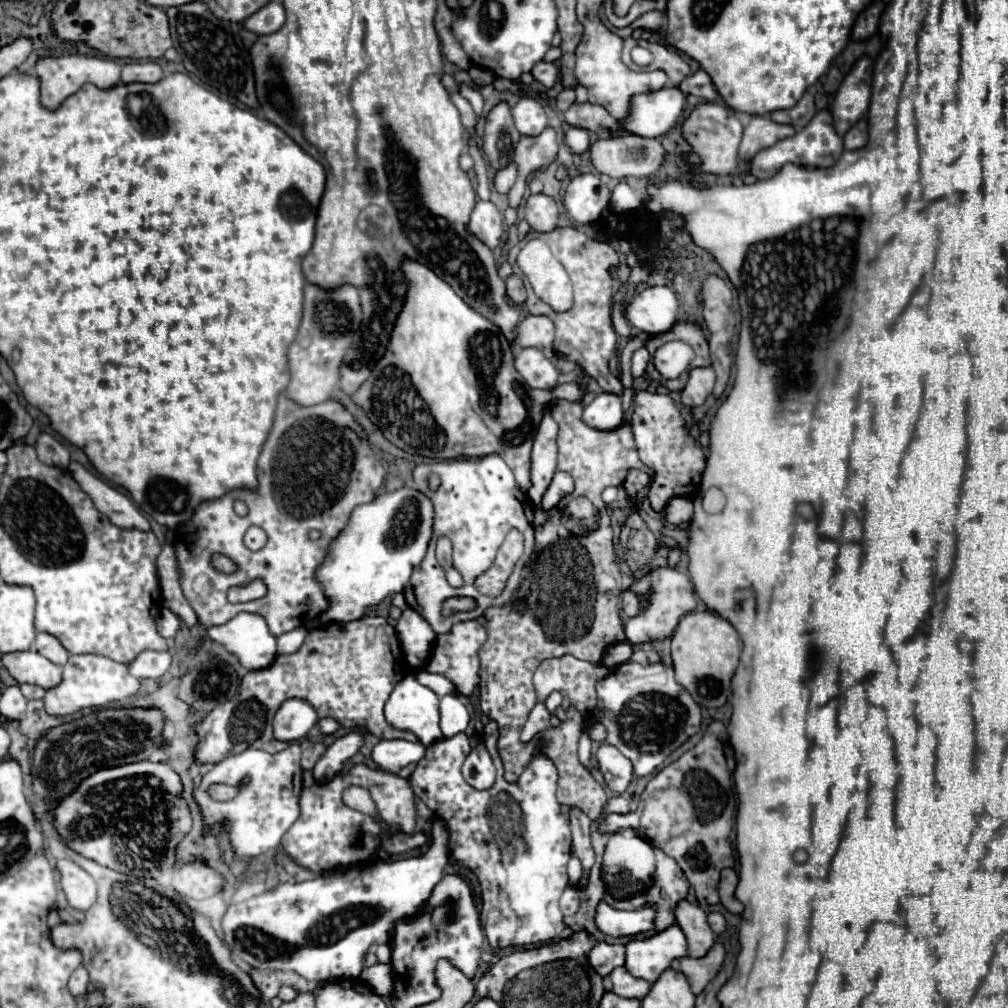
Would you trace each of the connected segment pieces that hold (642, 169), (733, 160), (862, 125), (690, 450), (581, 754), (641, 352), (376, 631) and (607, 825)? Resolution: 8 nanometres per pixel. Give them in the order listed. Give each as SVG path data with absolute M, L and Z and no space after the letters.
M638 135L618 137L618 139L598 139L594 147L590 147L592 163L600 173L606 173L616 179L626 177L656 177L658 167L664 163L664 149L660 139L644 139Z
M712 101L712 103L698 103L690 115L682 123L682 135L692 151L702 161L702 171L712 175L732 175L738 163L738 145L742 139L742 125L736 119L734 111L726 105Z
M860 119L846 135L844 135L844 147L846 149L858 149L864 147L868 141L868 125L866 119Z
M636 393L634 395L634 413L632 413L632 429L636 435L636 447L640 459L656 471L656 479L648 489L648 499L654 511L662 513L672 497L688 497L696 499L700 493L702 471L706 467L704 451L696 445L696 441L686 431L686 421L680 415L670 395L658 393Z
M584 731L582 739L580 739L580 745L578 745L578 759L580 759L580 763L582 763L586 769L590 767L590 737L588 737L586 731Z
M640 347L640 349L634 353L634 357L632 357L632 375L634 375L634 377L642 377L644 371L646 371L648 361L650 361L648 349L646 349L646 347Z
M364 615L362 619L356 619L350 623L330 623L326 627L314 629L306 635L302 647L294 655L278 655L270 667L248 671L240 681L240 693L236 701L222 703L220 707L212 709L202 721L194 725L194 733L198 735L198 743L194 749L194 763L214 765L214 763L220 763L224 757L228 757L230 753L240 753L248 747L264 749L268 753L280 751L280 741L276 741L272 735L272 717L282 705L282 701L292 699L292 697L310 701L320 717L334 717L344 727L364 727L366 731L384 739L416 741L414 733L394 729L384 719L384 703L388 701L396 681L404 677L404 669L406 665L404 665L402 651L396 639L396 631L380 615Z
M634 813L630 815L608 815L606 819L602 819L600 823L600 831L602 833L612 833L616 829L622 829L622 827L636 827L640 825L640 819L634 817Z

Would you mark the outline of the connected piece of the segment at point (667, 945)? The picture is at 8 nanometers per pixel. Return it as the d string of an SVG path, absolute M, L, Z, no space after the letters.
M674 923L668 929L648 937L634 939L626 945L626 963L624 967L648 983L654 983L664 969L670 967L674 959L686 957L688 945L682 929Z

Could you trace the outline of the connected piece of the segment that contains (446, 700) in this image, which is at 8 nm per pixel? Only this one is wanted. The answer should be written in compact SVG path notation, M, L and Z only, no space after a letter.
M456 695L440 697L440 729L444 738L452 737L460 731L466 731L470 715Z

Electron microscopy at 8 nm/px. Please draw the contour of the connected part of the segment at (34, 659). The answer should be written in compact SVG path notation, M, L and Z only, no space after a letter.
M38 651L6 653L2 663L18 683L32 683L50 689L62 681L62 667L50 663L46 657L38 655Z

